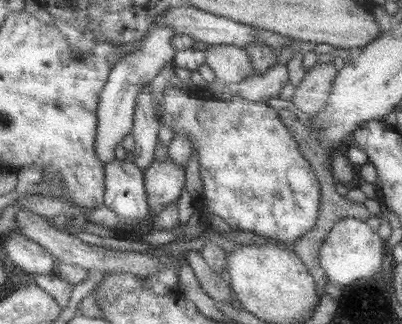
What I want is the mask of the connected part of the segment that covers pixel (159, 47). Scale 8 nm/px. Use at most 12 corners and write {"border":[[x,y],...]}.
{"border":[[162,24],[115,64],[98,108],[104,164],[133,133],[143,87],[178,49]]}

